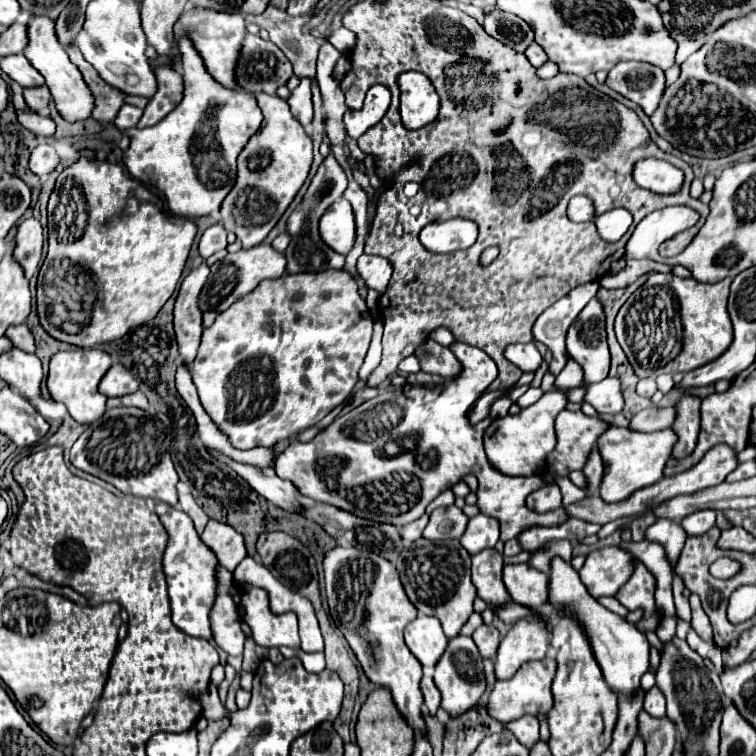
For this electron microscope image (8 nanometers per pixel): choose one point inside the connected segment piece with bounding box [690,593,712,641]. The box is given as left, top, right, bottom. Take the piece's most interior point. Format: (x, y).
(700, 624)

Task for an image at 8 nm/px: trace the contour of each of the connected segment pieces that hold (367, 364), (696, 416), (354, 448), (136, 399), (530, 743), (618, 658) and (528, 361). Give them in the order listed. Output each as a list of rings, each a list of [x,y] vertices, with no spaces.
[[[376,323],[372,343],[370,343],[370,351],[368,351],[366,361],[364,361],[362,369],[360,369],[360,379],[362,381],[368,381],[370,373],[380,365],[380,359],[382,359],[382,325]]]
[[[688,393],[678,401],[678,417],[674,421],[674,431],[678,433],[678,443],[674,445],[674,459],[682,459],[694,451],[700,433],[700,399]]]
[[[454,343],[450,349],[462,363],[462,373],[456,379],[434,389],[416,385],[408,389],[408,393],[386,391],[360,407],[354,407],[312,441],[292,441],[276,459],[276,475],[292,481],[304,497],[396,527],[404,527],[422,517],[436,495],[450,489],[469,473],[478,480],[480,511],[500,521],[502,541],[516,539],[522,531],[536,525],[554,527],[568,521],[570,517],[562,507],[562,495],[554,483],[554,475],[582,470],[592,447],[606,429],[606,423],[587,417],[582,411],[564,409],[555,419],[557,444],[548,455],[548,471],[544,473],[548,483],[538,489],[540,481],[536,483],[536,477],[502,475],[492,469],[484,455],[482,437],[486,427],[490,427],[490,417],[480,421],[478,427],[468,421],[470,407],[498,377],[496,363],[482,349],[472,345]]]
[[[136,391],[136,393],[130,393],[130,395],[124,395],[120,397],[120,403],[122,405],[132,405],[132,407],[140,407],[140,409],[148,409],[148,399]]]
[[[524,715],[516,721],[510,721],[506,723],[506,729],[510,729],[528,749],[532,749],[540,741],[540,721],[534,715]]]
[[[556,557],[552,561],[552,571],[550,571],[550,603],[554,603],[558,607],[558,611],[566,611],[570,609],[570,613],[574,613],[574,617],[578,617],[578,621],[582,621],[596,661],[602,667],[604,679],[606,683],[620,695],[632,697],[634,691],[640,687],[640,679],[642,675],[648,671],[648,657],[650,657],[650,643],[646,639],[644,633],[640,633],[634,625],[630,625],[628,621],[624,621],[622,617],[618,617],[616,613],[608,611],[606,607],[602,607],[584,587],[584,583],[580,581],[578,573],[572,569],[570,563],[562,561],[560,557]]]
[[[534,341],[530,343],[518,343],[518,345],[508,345],[506,351],[504,351],[506,359],[512,361],[514,365],[518,365],[524,373],[526,371],[536,371],[542,363],[542,355],[540,351],[536,349]]]

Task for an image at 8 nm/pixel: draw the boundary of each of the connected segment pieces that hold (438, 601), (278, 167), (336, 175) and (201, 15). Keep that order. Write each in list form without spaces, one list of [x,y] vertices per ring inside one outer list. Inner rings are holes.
[[[422,537],[414,541],[410,549],[402,551],[396,567],[414,607],[424,615],[436,615],[448,639],[458,637],[474,611],[472,603],[476,597],[476,587],[470,579],[470,553],[460,545],[460,541],[428,541]]]
[[[258,93],[256,97],[258,97],[258,105],[264,113],[264,123],[258,129],[258,133],[254,137],[250,137],[248,145],[240,153],[240,157],[238,157],[238,181],[236,181],[234,189],[228,193],[228,197],[224,199],[222,209],[220,209],[226,231],[236,233],[242,247],[246,247],[246,249],[260,245],[268,237],[268,233],[274,229],[274,225],[280,221],[280,217],[284,215],[284,211],[288,209],[288,205],[292,203],[292,199],[296,197],[296,193],[304,185],[304,181],[310,173],[310,167],[312,167],[312,139],[306,135],[300,121],[290,113],[288,103],[284,99],[280,99],[278,95]]]
[[[332,153],[324,159],[324,163],[320,165],[316,177],[312,179],[306,199],[302,201],[300,209],[296,209],[290,219],[288,219],[288,233],[292,235],[292,243],[286,249],[286,259],[288,259],[288,273],[302,273],[302,271],[326,271],[326,269],[344,269],[346,257],[340,253],[334,253],[320,237],[318,233],[318,221],[322,217],[322,213],[342,197],[346,189],[346,175],[342,171],[342,167],[336,163],[336,159],[332,157]]]
[[[190,9],[184,11],[182,17],[176,23],[176,47],[178,41],[182,39],[182,33],[194,41],[194,47],[198,53],[202,53],[202,61],[206,61],[206,71],[216,77],[222,85],[236,89],[236,77],[234,77],[234,67],[238,59],[238,49],[242,49],[242,41],[246,37],[246,23],[240,13],[224,13],[224,11],[212,11],[212,9]]]

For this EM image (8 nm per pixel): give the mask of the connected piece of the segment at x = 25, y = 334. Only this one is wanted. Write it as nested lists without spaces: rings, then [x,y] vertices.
[[[26,321],[22,325],[12,325],[10,329],[6,329],[6,335],[10,337],[12,345],[18,349],[24,349],[28,353],[34,353],[34,337],[26,325]]]

